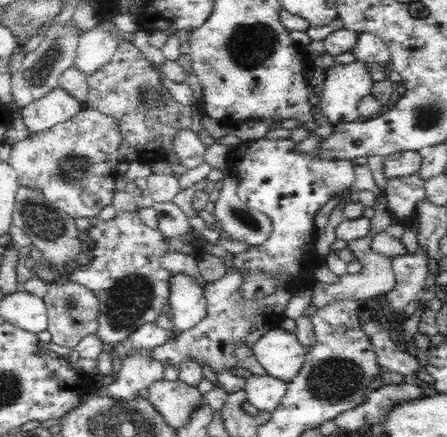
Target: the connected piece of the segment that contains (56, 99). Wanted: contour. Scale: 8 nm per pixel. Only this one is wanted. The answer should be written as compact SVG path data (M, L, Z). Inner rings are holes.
M55 87L45 97L22 107L20 112L29 134L36 135L51 130L51 127L58 123L66 122L82 109L78 99L64 89Z

